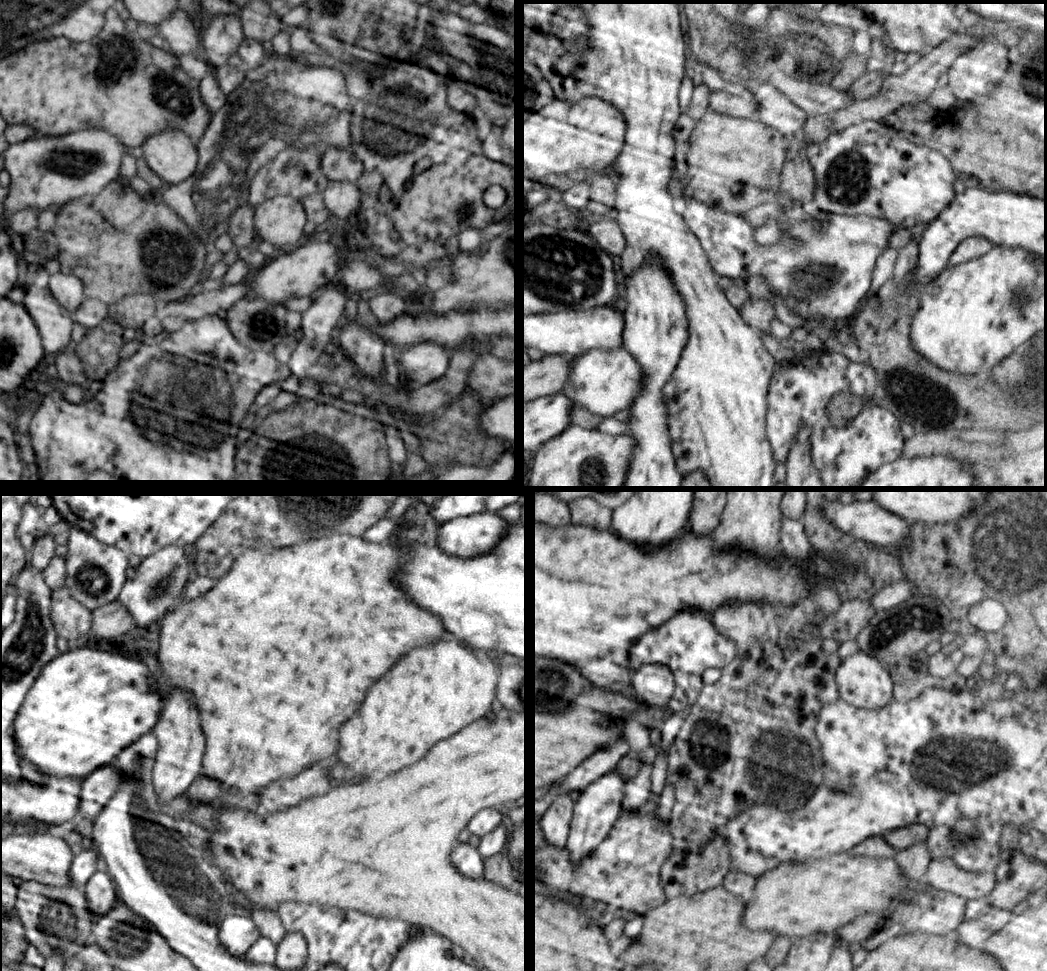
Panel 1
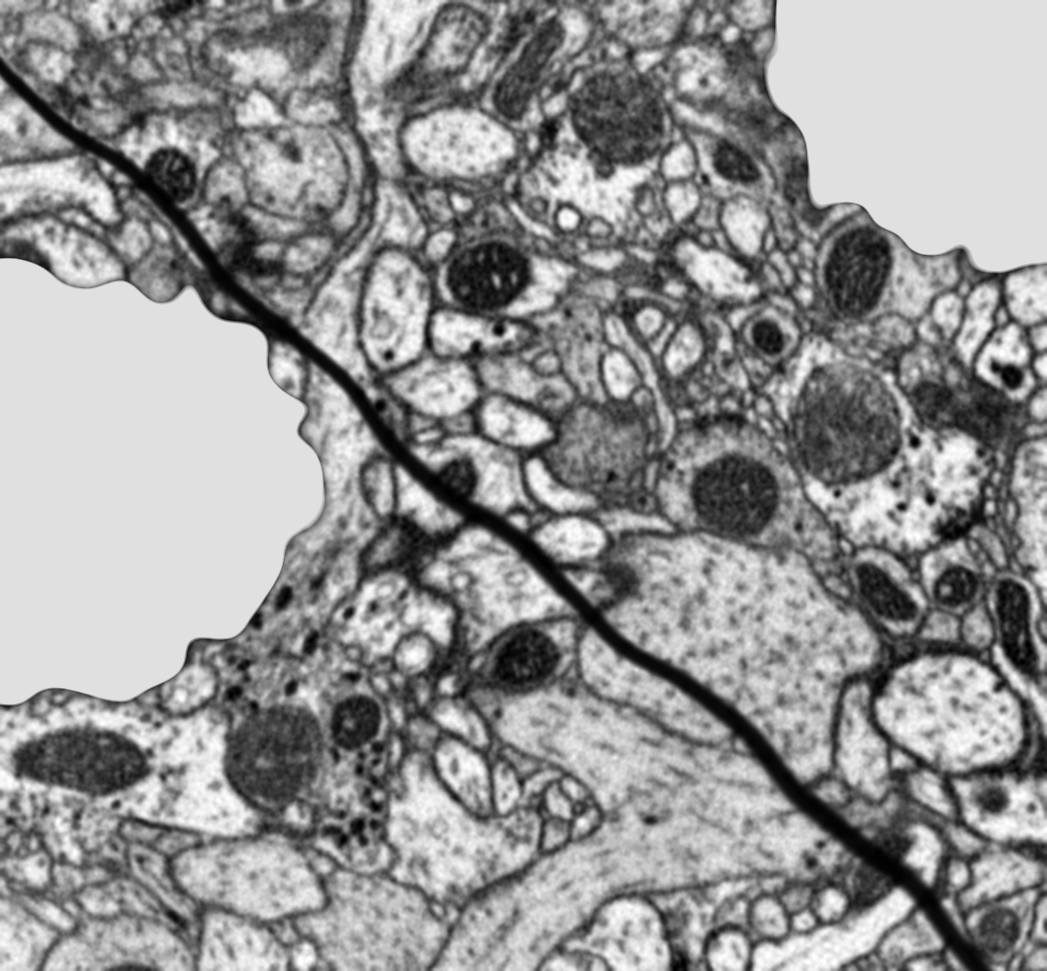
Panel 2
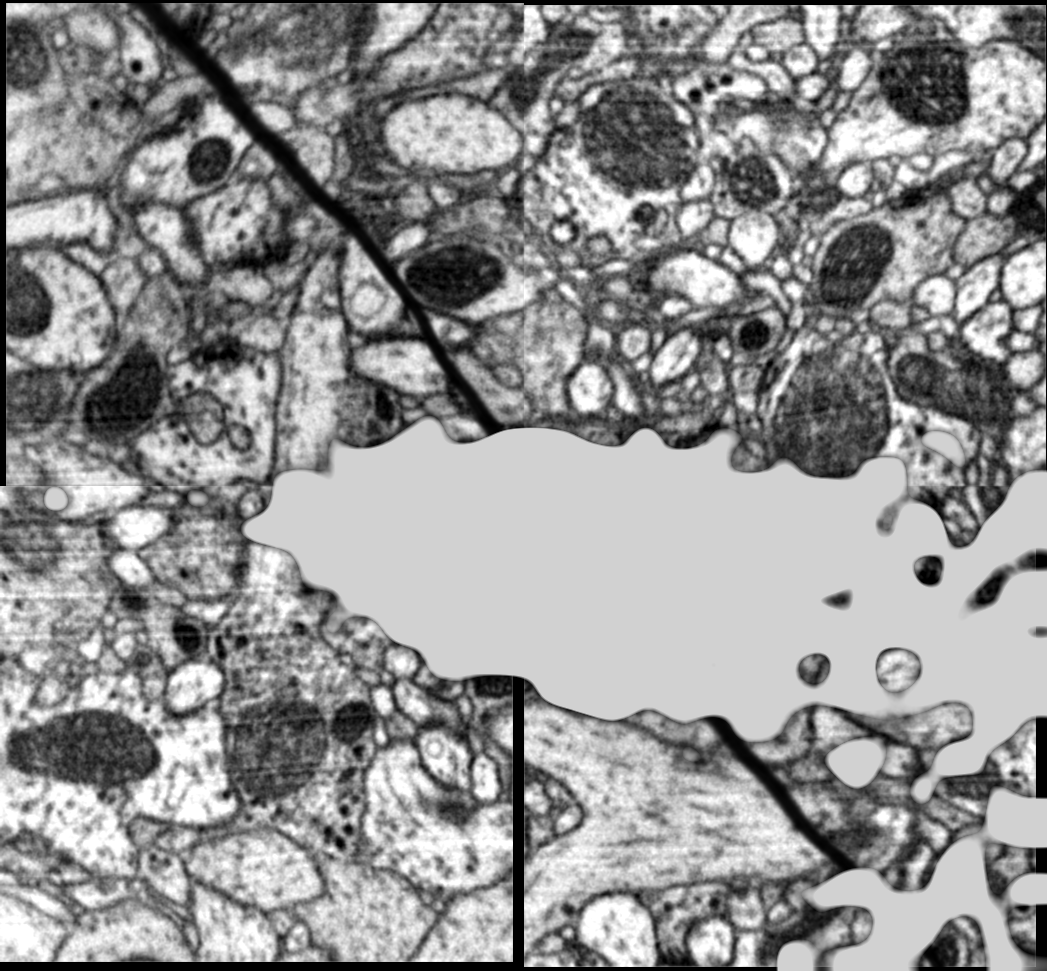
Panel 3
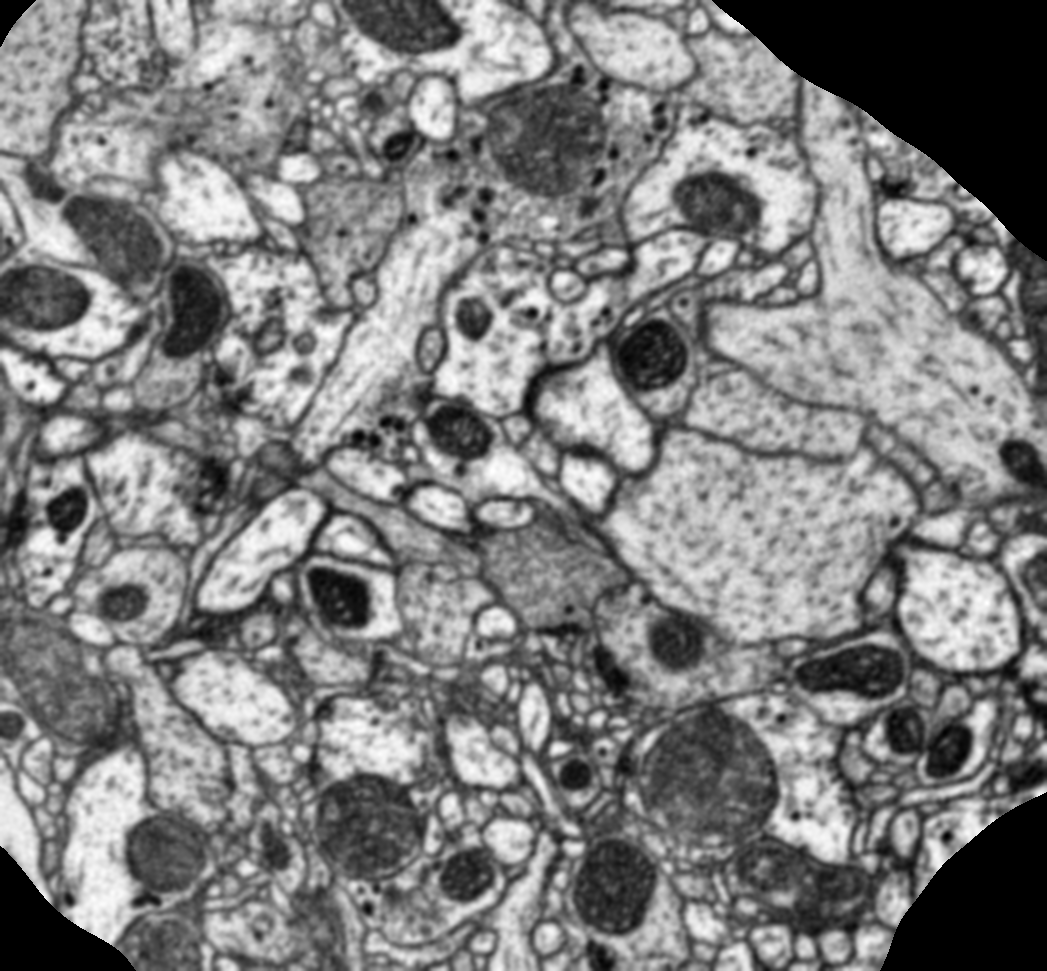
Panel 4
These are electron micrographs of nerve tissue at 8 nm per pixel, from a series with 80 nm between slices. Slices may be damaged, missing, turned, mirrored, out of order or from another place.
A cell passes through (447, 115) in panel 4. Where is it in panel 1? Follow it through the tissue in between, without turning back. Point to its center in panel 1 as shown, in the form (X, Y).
(859, 682)

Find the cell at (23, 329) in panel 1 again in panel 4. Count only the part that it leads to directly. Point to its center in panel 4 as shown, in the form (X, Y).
(773, 943)

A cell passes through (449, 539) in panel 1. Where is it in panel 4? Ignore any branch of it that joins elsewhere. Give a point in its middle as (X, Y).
(589, 482)

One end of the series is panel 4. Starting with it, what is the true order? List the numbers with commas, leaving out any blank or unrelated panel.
4, 3, 2, 1

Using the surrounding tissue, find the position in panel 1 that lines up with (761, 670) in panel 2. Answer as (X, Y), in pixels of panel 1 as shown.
(279, 666)

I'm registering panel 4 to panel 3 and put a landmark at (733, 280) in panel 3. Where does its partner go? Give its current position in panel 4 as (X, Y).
(524, 795)

